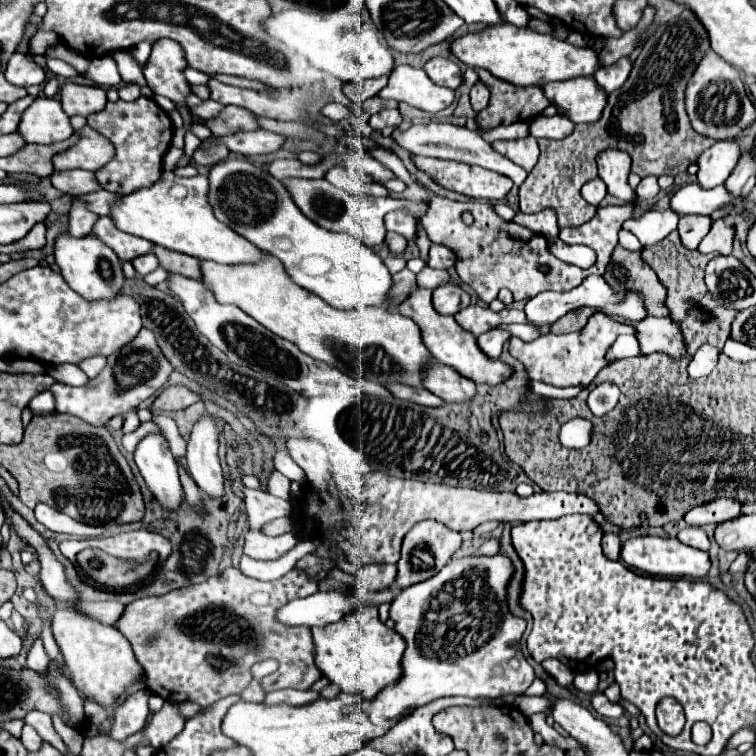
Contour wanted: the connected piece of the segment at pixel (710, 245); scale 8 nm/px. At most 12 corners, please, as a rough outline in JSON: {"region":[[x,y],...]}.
{"region":[[716,219],[700,253],[730,255],[734,229],[724,219]]}

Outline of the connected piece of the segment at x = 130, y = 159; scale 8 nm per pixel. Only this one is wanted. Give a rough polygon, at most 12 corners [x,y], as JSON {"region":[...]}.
{"region":[[152,98],[106,103],[88,125],[116,147],[96,171],[126,195],[160,179],[174,127]]}

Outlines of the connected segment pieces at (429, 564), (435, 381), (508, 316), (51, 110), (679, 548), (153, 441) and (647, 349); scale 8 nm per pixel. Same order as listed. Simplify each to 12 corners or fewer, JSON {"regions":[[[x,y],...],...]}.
{"regions":[[[440,521],[406,533],[396,585],[406,589],[440,571],[460,533]],[[432,363],[424,387],[446,403],[474,399],[476,383]],[[468,305],[454,315],[456,323],[474,333],[498,325],[528,323],[522,311],[504,307],[494,313],[482,305]],[[38,97],[22,115],[26,143],[56,143],[74,129],[58,99]],[[632,537],[622,561],[648,575],[702,579],[710,557],[666,537]],[[164,433],[146,435],[134,461],[154,497],[178,509],[184,495]],[[648,317],[636,327],[642,353],[684,357],[686,343],[670,317]]]}

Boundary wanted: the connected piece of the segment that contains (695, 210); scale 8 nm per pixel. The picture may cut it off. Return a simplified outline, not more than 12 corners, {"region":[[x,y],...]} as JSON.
{"region":[[697,182],[676,189],[670,209],[678,215],[710,215],[730,195],[722,185]]}

